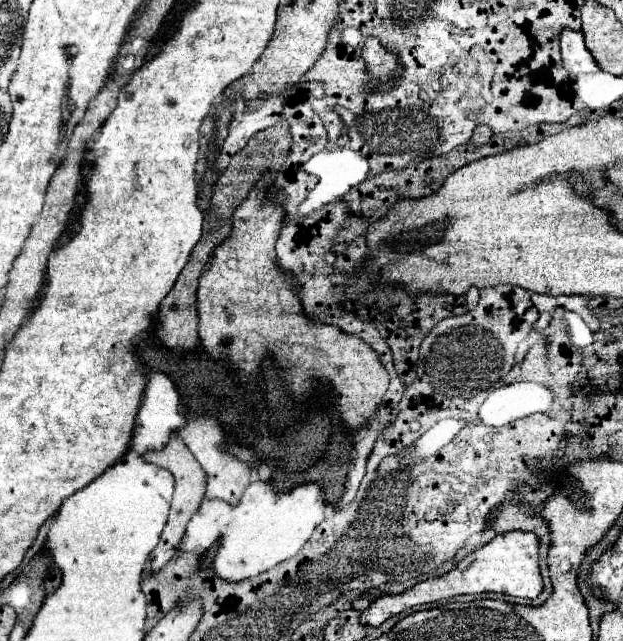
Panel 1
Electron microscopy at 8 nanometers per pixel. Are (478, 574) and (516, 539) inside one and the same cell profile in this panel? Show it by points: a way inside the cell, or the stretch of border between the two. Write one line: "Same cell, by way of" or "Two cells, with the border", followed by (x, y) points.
Same cell, by way of (504, 565)

